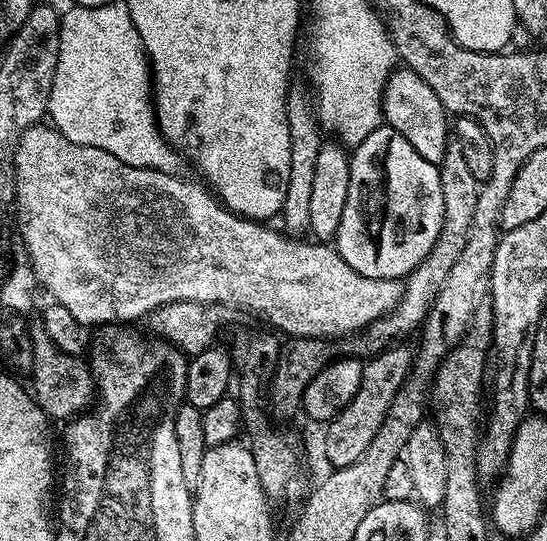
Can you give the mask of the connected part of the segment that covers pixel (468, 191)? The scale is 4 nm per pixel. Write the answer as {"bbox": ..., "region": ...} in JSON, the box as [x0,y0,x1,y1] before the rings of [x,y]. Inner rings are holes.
{"bbox":[340,141,481,357],"region":[[[450,141],[447,145],[439,170],[443,185],[444,217],[443,226],[439,231],[439,237],[436,238],[435,245],[432,246],[431,253],[416,270],[406,276],[404,295],[392,313],[386,315],[383,320],[373,322],[361,334],[342,340],[340,342],[342,343],[342,351],[340,351],[342,354],[371,357],[384,351],[391,344],[405,340],[403,338],[412,332],[414,334],[424,324],[435,297],[438,296],[448,274],[451,273],[452,266],[463,253],[467,243],[467,235],[470,233],[471,218],[474,216],[476,203],[479,202],[481,189],[477,178],[471,173],[471,168],[467,165],[467,160],[463,158],[463,149],[455,141]]]}

